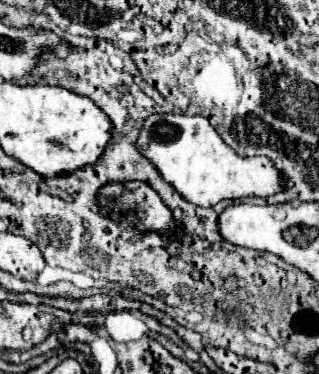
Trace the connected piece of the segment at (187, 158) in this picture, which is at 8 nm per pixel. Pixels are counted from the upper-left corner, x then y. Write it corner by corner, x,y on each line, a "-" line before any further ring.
176,113
150,115
144,121
136,141
144,157
148,157
160,175
190,203
198,207
214,207
222,199
270,197
286,187
284,175
268,157
240,157
204,117
188,117

